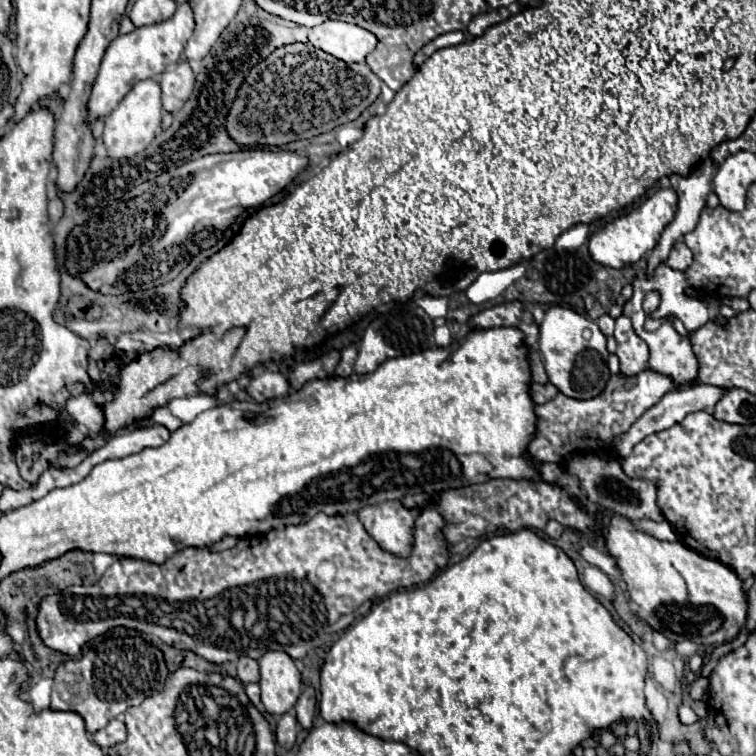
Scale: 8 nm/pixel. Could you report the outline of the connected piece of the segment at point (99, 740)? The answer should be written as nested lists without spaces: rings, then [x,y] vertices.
[[[117,717],[117,719],[111,719],[105,729],[97,731],[97,733],[93,735],[93,741],[95,741],[101,749],[107,749],[107,747],[111,747],[111,745],[115,745],[115,743],[125,741],[125,737],[127,737],[125,723]]]

